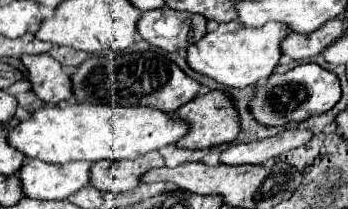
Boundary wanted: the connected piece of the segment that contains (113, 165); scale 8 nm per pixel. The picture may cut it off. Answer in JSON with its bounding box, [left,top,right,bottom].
[90,151,164,193]

